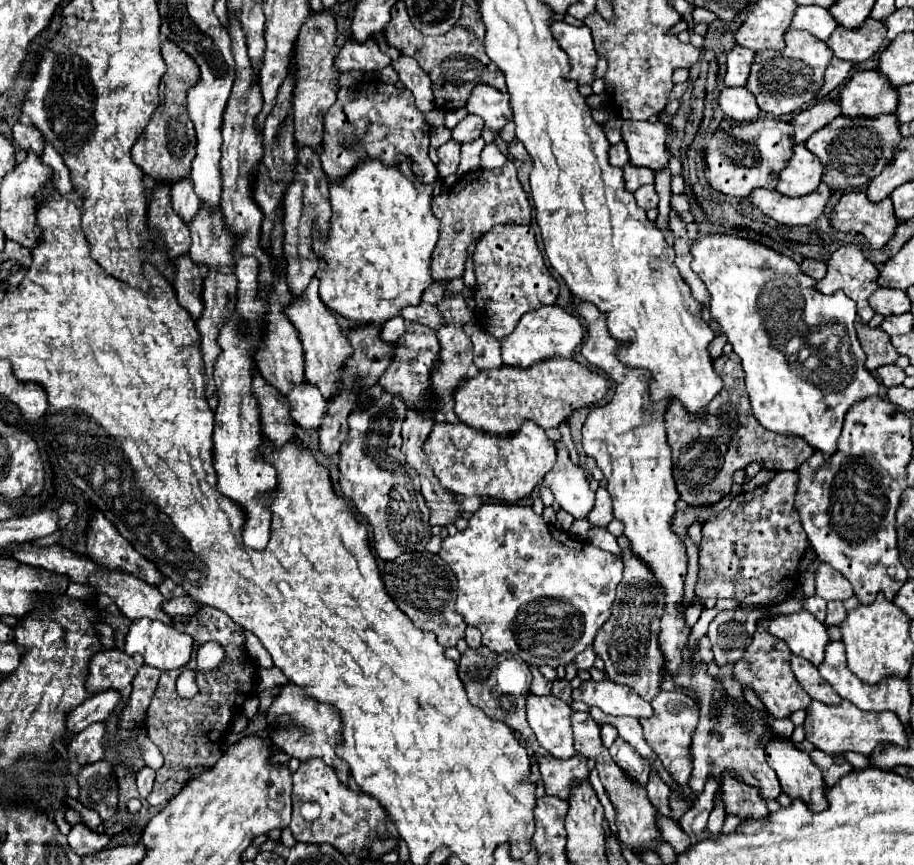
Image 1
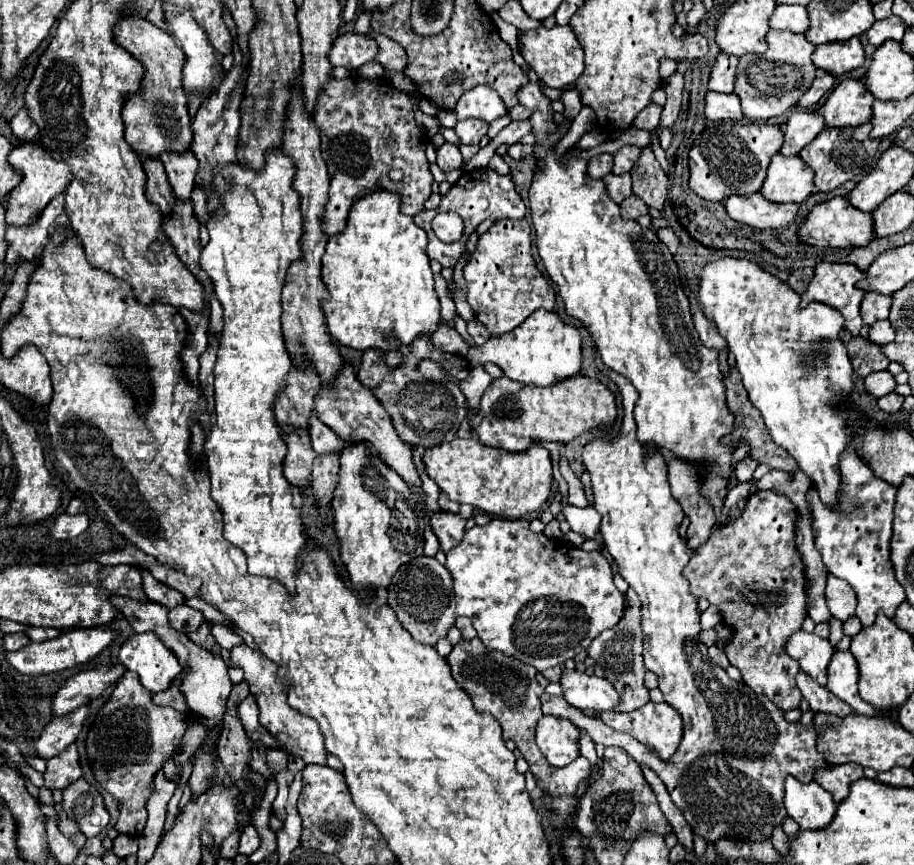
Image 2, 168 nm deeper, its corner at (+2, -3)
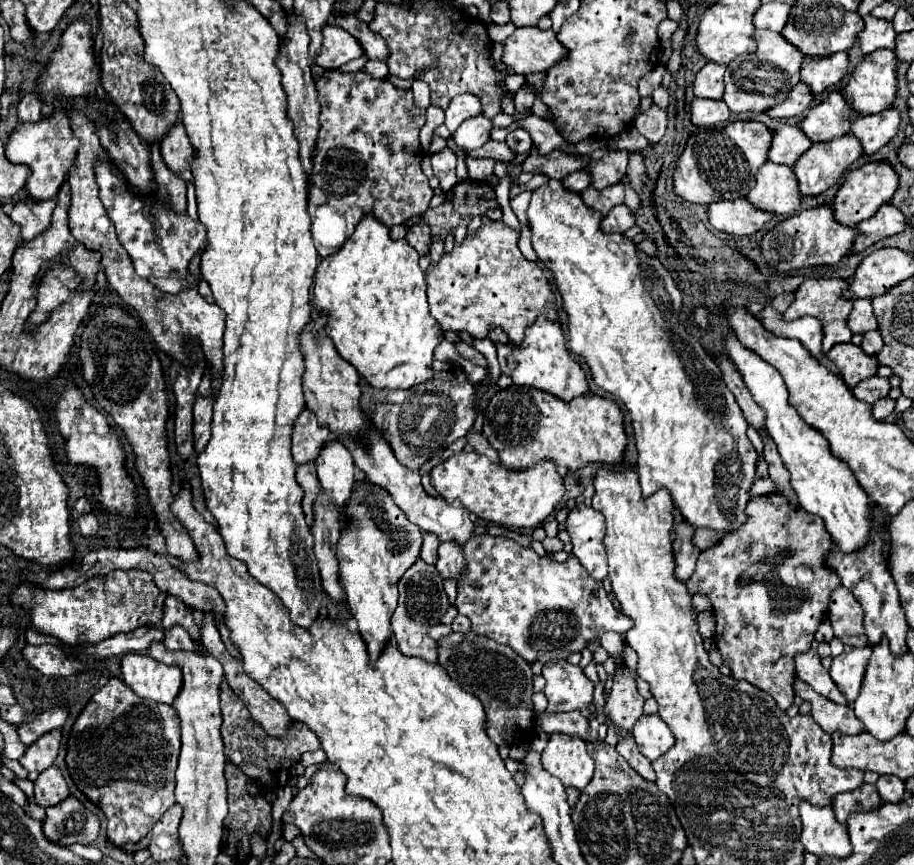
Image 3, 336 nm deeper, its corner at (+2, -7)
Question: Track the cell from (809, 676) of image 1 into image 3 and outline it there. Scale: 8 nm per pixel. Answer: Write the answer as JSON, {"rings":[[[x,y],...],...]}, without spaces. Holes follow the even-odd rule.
{"rings":[[[795,679],[793,687],[795,687],[795,695],[799,695],[801,699],[807,699],[813,705],[811,715],[821,725],[823,731],[827,731],[827,733],[841,731],[845,735],[857,735],[859,731],[865,729],[863,723],[859,723],[859,719],[851,711],[851,705],[831,703],[829,699],[825,699],[817,691],[813,691],[811,685],[803,683],[801,679]]]}

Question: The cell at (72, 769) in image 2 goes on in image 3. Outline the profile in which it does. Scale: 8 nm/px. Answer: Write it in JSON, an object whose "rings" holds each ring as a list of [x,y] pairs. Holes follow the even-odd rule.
{"rings":[[[47,767],[39,779],[35,781],[35,799],[41,807],[51,807],[57,805],[59,801],[63,801],[65,797],[69,797],[69,787],[67,781],[61,773],[59,767]]]}

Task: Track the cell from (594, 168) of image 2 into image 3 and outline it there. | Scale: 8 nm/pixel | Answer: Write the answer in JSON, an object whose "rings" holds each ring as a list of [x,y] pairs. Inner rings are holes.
{"rings":[[[579,169],[579,171],[571,173],[571,175],[567,175],[567,177],[563,179],[563,185],[565,185],[567,189],[571,189],[571,191],[581,193],[583,189],[587,189],[587,187],[591,185],[591,175],[587,175],[587,169]]]}

